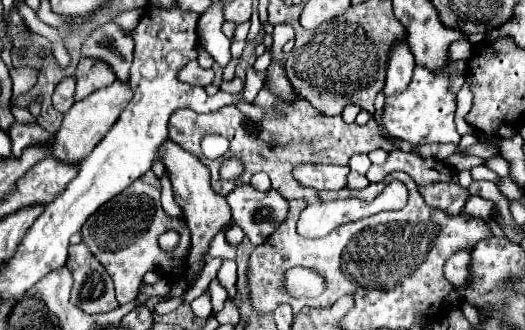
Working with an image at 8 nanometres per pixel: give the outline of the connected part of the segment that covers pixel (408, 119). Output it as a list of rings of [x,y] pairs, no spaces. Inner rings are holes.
[[[468,59],[458,60],[448,65],[446,75],[434,75],[422,66],[415,66],[412,83],[404,93],[392,95],[384,103],[382,111],[382,127],[396,139],[408,141],[412,145],[426,145],[426,143],[454,143],[458,145],[460,135],[454,127],[454,111],[456,111],[456,97],[448,91],[450,75],[452,73],[465,73]],[[438,123],[438,125],[436,125]],[[444,131],[444,133],[434,133]]]

